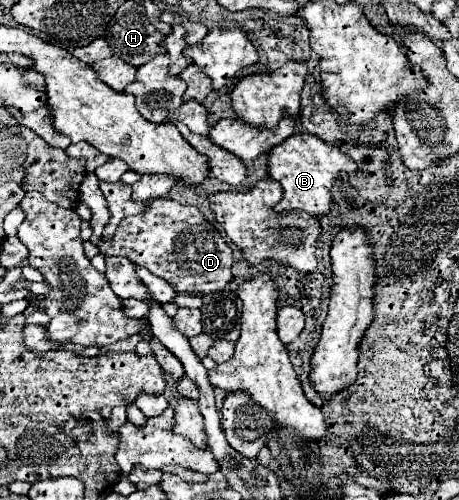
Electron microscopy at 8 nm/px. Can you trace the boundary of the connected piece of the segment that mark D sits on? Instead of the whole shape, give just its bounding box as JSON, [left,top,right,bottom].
[99,199,231,295]

